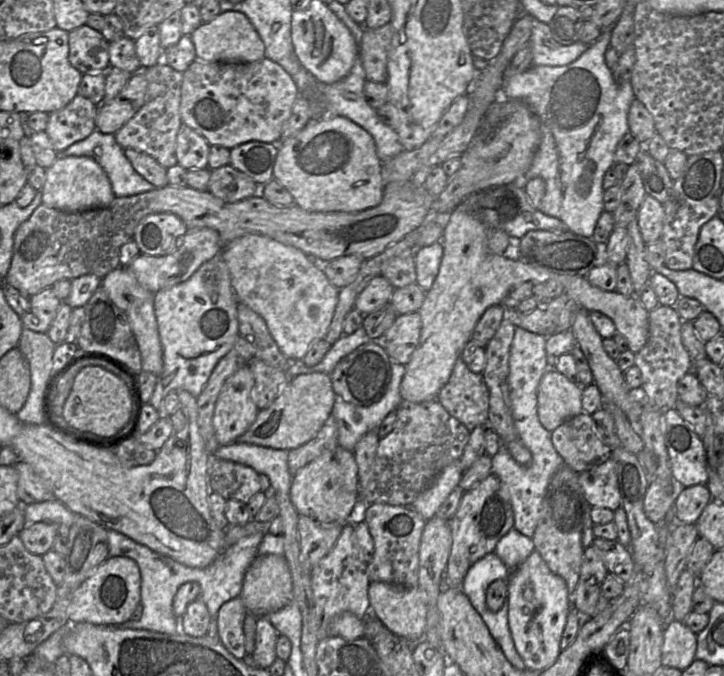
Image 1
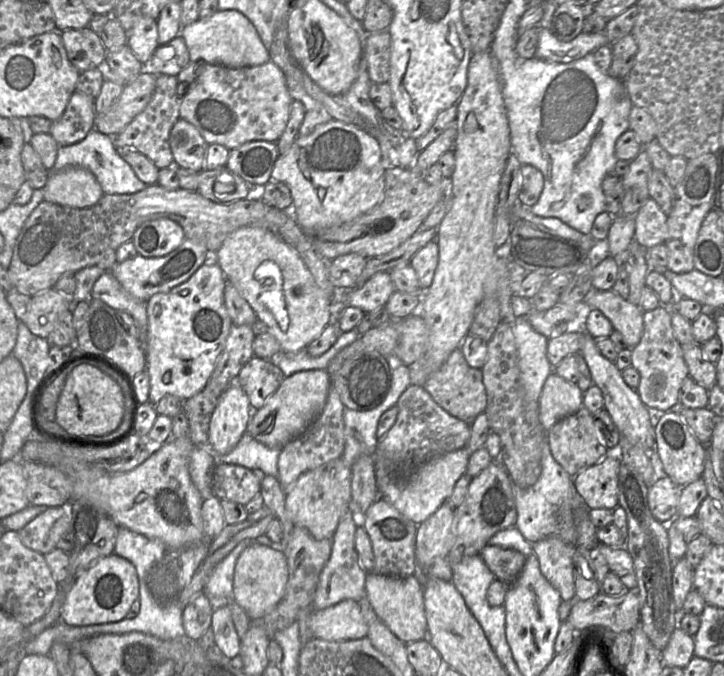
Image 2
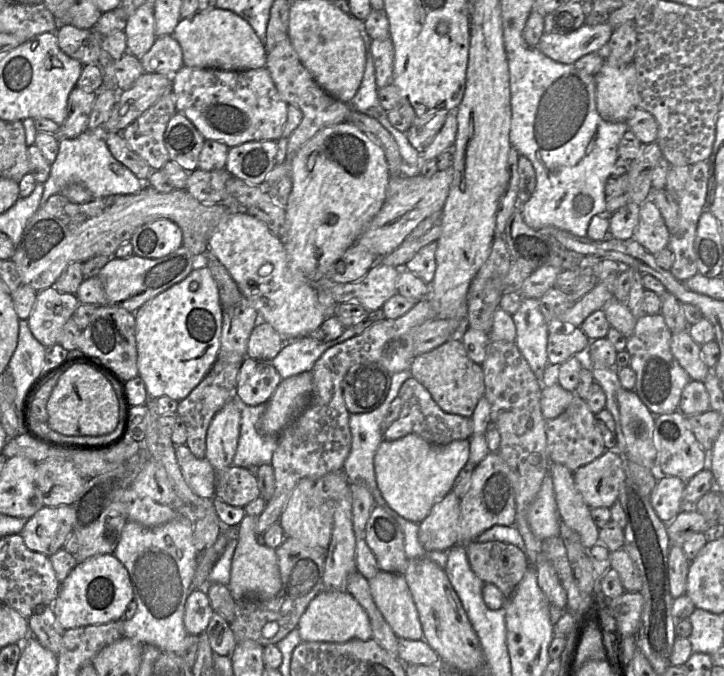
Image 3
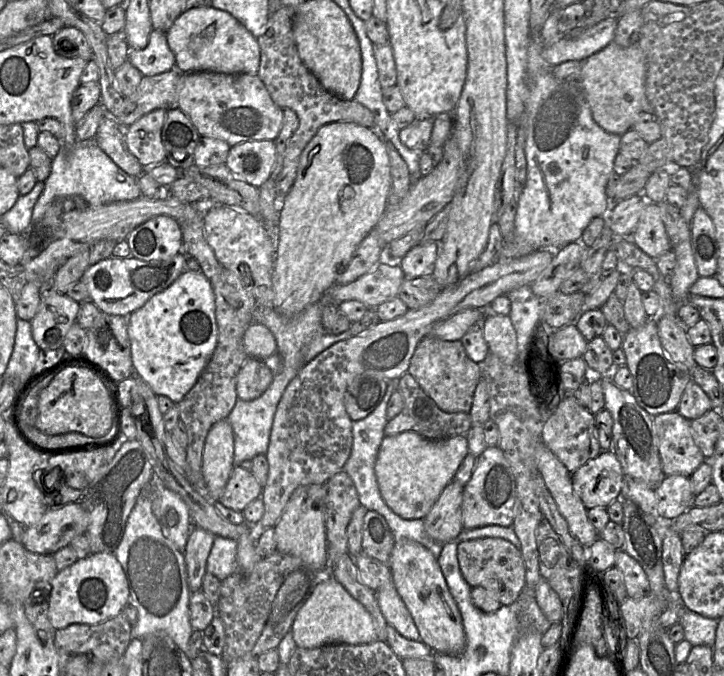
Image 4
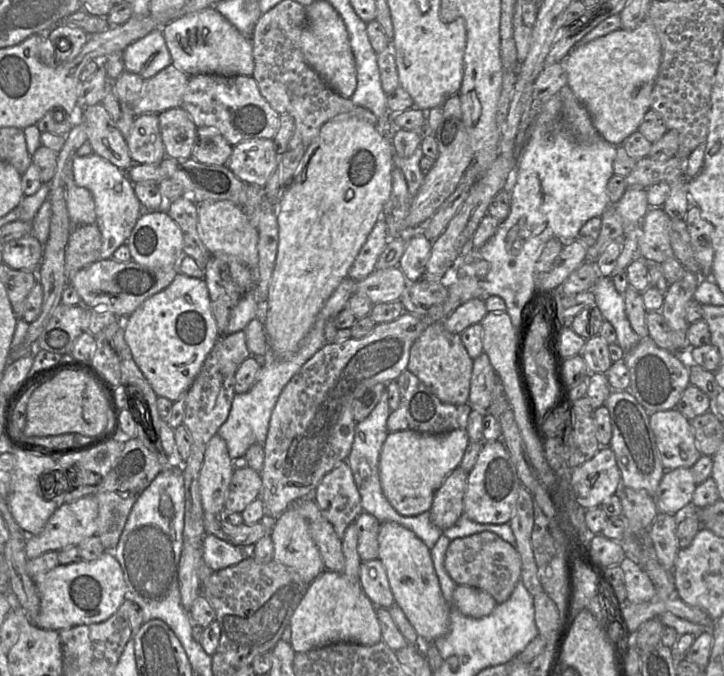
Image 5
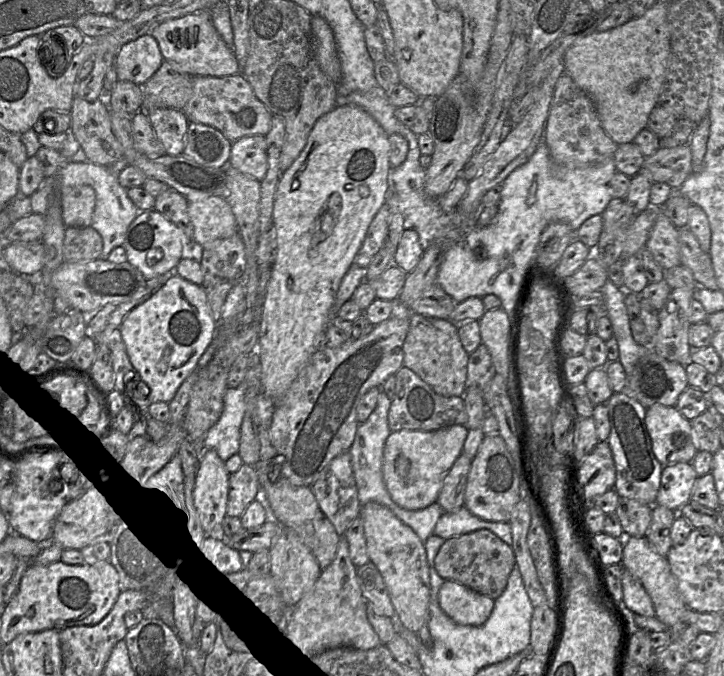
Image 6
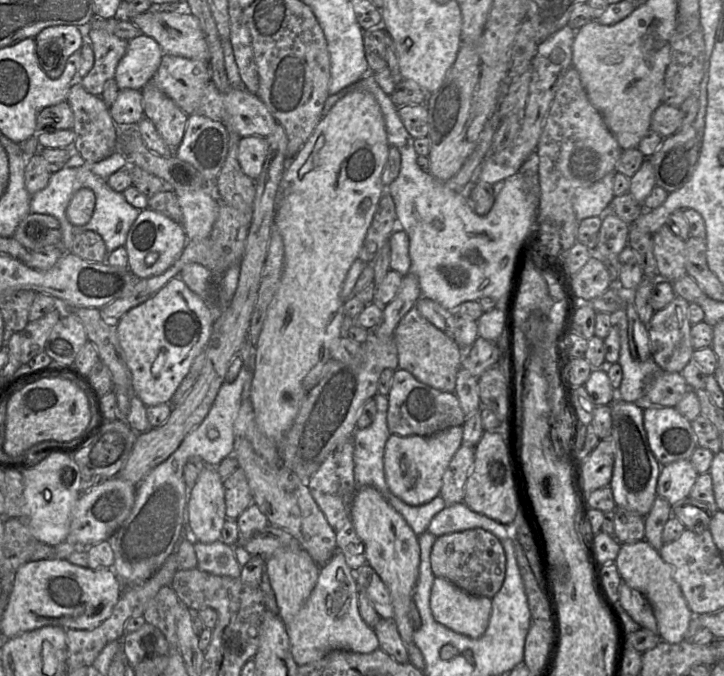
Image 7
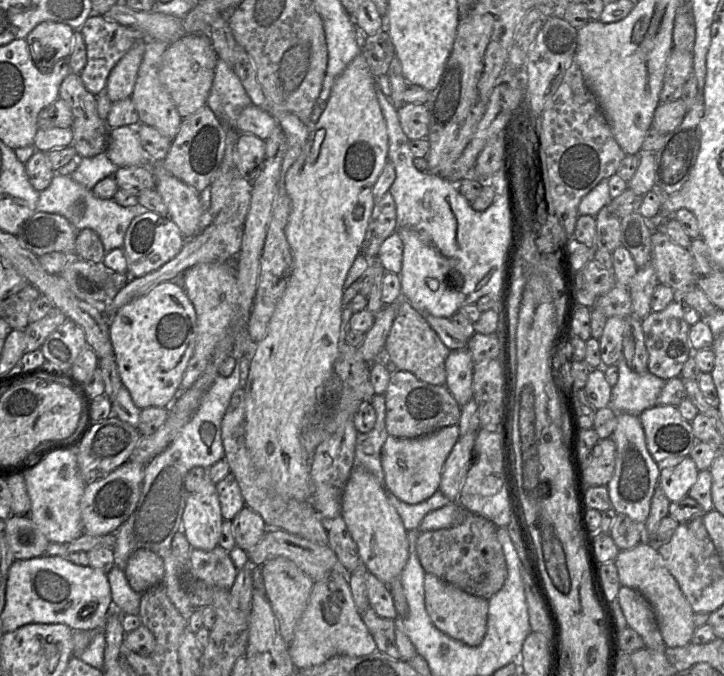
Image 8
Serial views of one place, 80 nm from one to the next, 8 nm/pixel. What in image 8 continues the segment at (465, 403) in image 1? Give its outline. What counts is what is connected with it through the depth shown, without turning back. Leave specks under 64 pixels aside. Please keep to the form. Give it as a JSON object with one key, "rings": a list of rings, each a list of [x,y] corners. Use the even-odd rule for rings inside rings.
{"rings":[[[400,299],[398,314],[387,336],[384,354],[398,370],[409,371],[419,380],[432,385],[445,385],[445,360],[451,350],[447,348],[437,333],[411,304]]]}

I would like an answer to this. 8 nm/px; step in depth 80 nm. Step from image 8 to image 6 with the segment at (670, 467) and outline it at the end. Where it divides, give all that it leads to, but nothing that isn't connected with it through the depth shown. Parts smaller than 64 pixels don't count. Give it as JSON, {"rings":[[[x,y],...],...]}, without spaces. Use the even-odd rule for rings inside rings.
{"rings":[[[677,462],[663,466],[656,504],[678,511],[691,501],[697,478],[691,463]]]}

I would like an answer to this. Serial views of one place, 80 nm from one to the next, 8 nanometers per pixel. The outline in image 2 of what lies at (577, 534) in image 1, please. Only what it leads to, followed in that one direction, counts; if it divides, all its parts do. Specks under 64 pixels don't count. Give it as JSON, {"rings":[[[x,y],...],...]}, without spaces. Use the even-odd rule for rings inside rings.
{"rings":[[[547,537],[533,544],[543,576],[556,588],[562,601],[575,599],[575,575],[573,556],[577,546],[558,537]]]}

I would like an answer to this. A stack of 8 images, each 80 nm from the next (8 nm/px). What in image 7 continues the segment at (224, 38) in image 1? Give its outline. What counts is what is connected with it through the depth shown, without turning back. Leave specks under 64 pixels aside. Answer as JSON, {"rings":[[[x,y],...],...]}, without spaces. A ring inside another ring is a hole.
{"rings":[[[155,6],[129,20],[153,38],[165,54],[208,62],[209,51],[197,19],[190,12],[171,12]]]}

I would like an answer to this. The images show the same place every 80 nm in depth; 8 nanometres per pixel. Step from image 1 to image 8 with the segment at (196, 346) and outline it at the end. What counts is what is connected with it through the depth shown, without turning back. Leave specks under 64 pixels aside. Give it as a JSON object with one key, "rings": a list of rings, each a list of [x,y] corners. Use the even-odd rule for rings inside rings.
{"rings":[[[174,281],[161,282],[145,295],[133,299],[110,316],[110,340],[123,386],[141,410],[168,408],[180,393],[180,384],[196,343],[196,313],[183,287]]]}

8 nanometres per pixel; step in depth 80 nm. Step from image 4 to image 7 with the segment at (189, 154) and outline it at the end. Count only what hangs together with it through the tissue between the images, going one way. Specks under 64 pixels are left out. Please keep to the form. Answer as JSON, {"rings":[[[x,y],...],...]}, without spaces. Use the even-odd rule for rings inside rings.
{"rings":[[[150,80],[142,89],[143,115],[156,128],[159,135],[171,150],[176,149],[182,141],[188,115],[172,99],[159,90]]]}

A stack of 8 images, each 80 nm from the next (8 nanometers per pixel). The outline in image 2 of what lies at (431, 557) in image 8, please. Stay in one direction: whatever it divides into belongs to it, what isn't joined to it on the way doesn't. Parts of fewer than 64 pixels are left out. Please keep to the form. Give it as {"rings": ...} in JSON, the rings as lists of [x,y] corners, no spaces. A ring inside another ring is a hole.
{"rings":[[[487,544],[478,554],[495,578],[511,585],[522,572],[527,557],[521,552]]]}

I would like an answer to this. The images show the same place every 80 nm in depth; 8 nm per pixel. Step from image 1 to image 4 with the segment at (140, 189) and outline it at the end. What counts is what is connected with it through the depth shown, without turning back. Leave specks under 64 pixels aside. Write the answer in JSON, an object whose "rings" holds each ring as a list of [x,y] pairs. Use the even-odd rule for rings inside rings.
{"rings":[[[80,141],[72,148],[64,148],[61,142],[44,185],[44,191],[34,206],[32,221],[43,216],[55,197],[72,198],[76,205],[100,206],[117,201],[131,201],[141,196],[136,177],[121,170],[97,144],[81,146]]]}

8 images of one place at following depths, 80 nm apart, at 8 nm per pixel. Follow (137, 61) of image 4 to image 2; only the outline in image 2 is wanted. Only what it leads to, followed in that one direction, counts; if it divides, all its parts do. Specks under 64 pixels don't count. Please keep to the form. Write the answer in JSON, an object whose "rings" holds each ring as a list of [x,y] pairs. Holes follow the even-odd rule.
{"rings":[[[177,35],[166,45],[158,45],[151,58],[144,64],[144,70],[155,75],[176,76],[189,63],[187,46],[184,39]]]}

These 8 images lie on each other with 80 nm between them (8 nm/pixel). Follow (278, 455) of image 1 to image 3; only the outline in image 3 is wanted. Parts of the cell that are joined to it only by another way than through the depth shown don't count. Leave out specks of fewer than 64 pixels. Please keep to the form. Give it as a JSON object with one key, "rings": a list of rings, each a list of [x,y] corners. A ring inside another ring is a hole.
{"rings":[[[240,403],[240,409],[240,435],[233,465],[243,468],[251,465],[271,465],[278,436],[265,436],[257,430],[257,424],[266,410],[266,404],[249,406]]]}

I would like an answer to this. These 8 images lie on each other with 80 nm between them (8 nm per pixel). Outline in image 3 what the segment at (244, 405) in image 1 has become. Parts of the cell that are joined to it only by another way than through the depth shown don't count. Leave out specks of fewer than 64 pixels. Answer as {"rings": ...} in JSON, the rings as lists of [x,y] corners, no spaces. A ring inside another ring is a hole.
{"rings":[[[237,398],[228,402],[208,427],[205,458],[216,474],[233,465],[240,435],[240,403]]]}

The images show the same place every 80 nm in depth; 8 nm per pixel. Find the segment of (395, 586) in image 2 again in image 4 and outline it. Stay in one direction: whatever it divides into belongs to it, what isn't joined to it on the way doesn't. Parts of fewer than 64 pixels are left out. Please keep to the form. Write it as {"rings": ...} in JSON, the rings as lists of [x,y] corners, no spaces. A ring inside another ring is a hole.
{"rings":[[[393,582],[381,587],[376,592],[376,598],[389,625],[393,626],[398,633],[409,640],[420,640],[420,634],[411,613],[398,594]]]}

